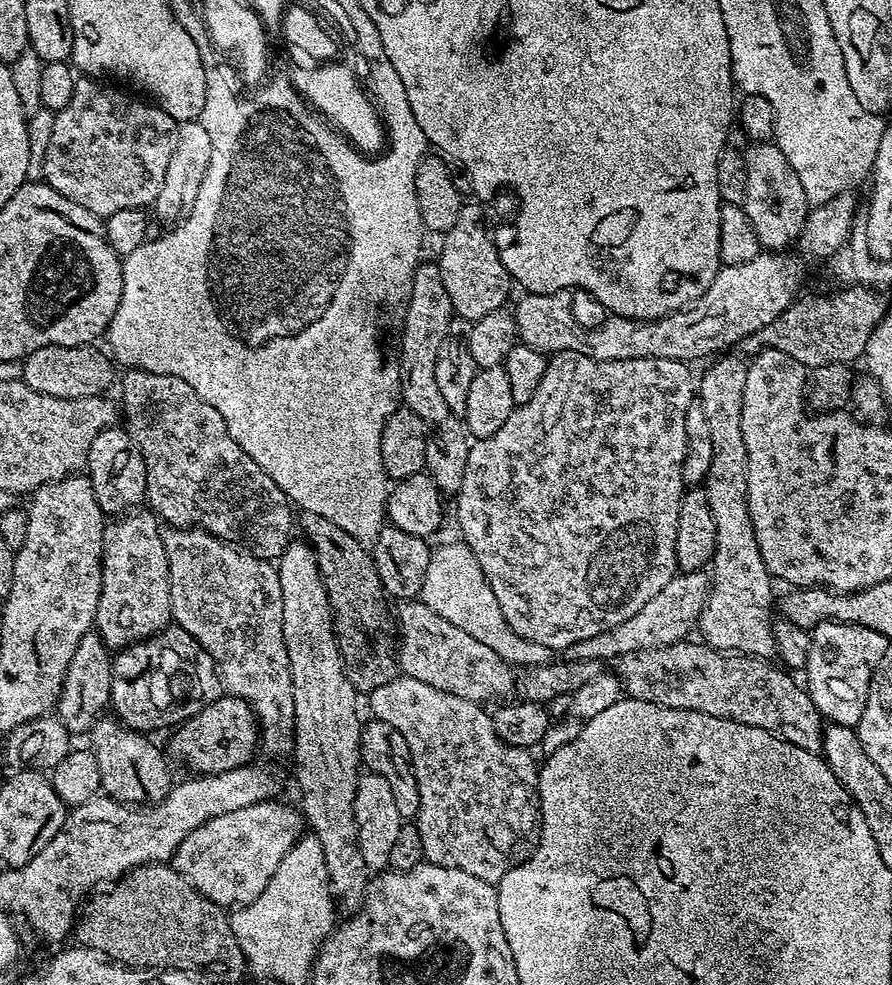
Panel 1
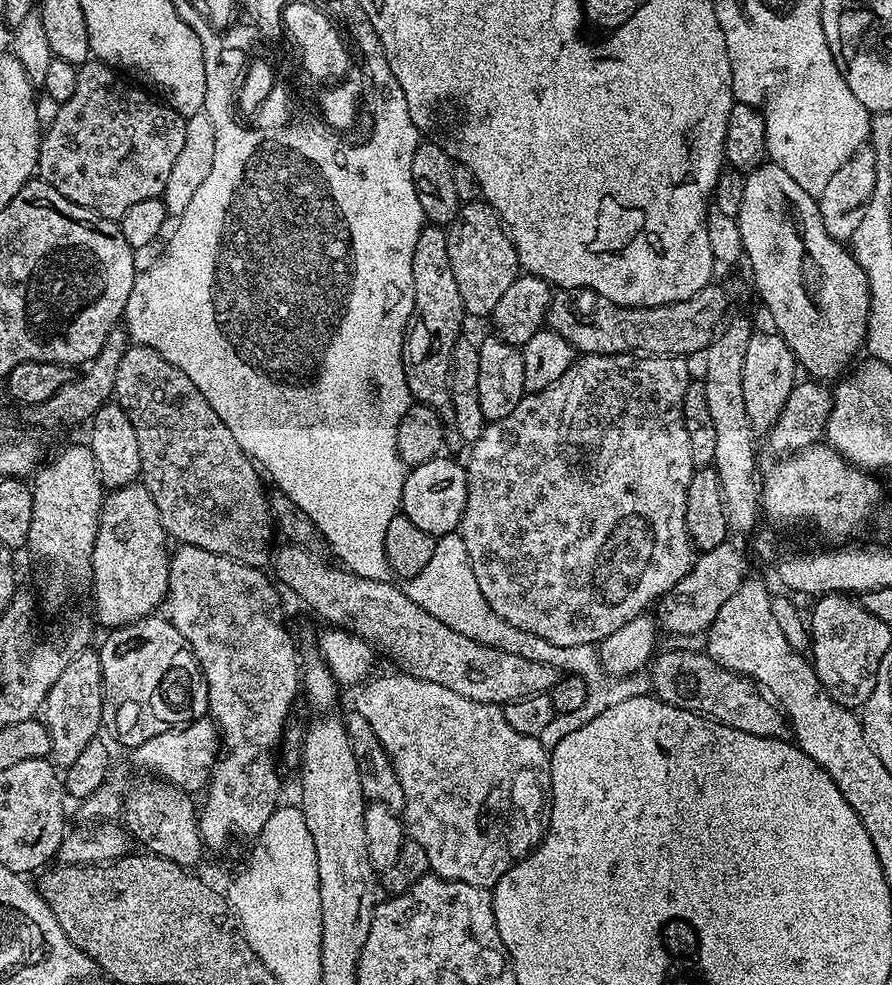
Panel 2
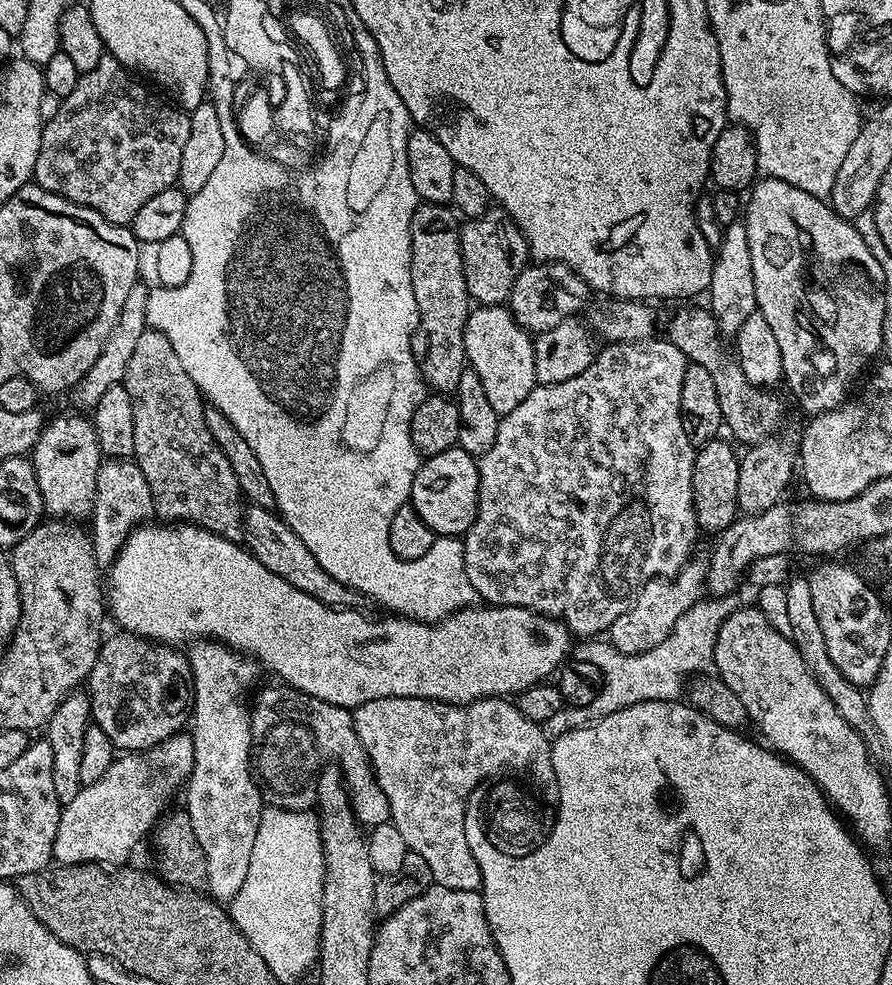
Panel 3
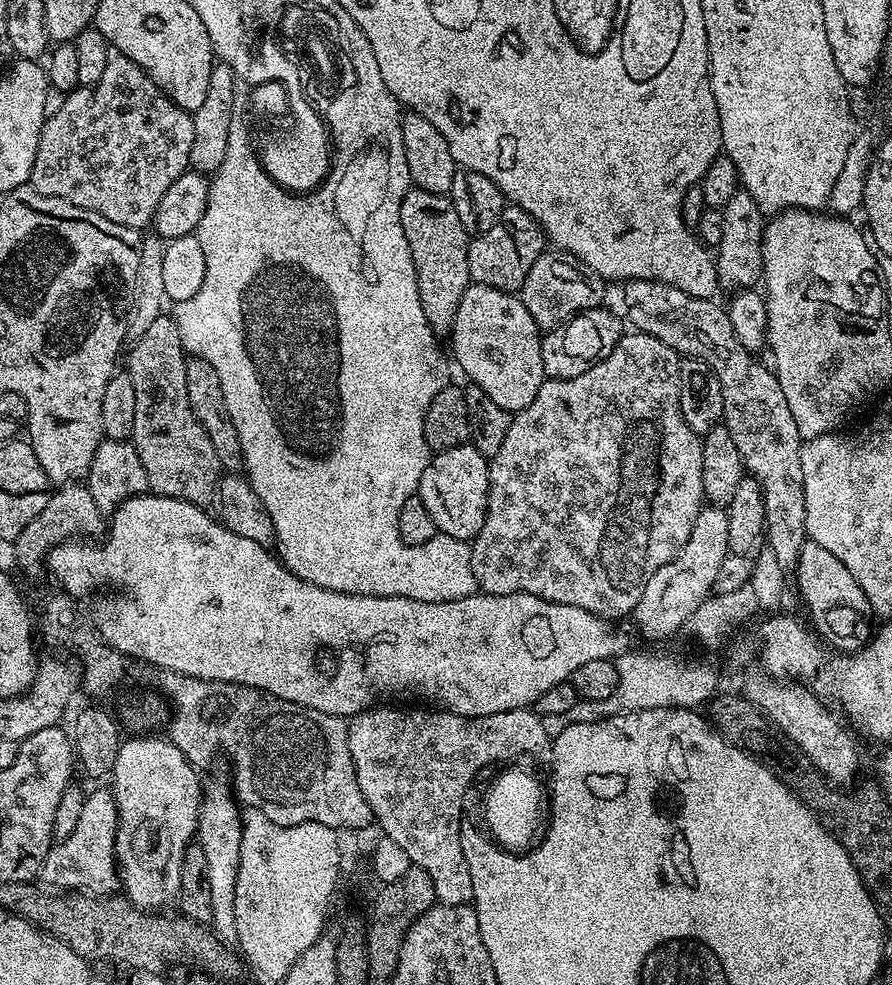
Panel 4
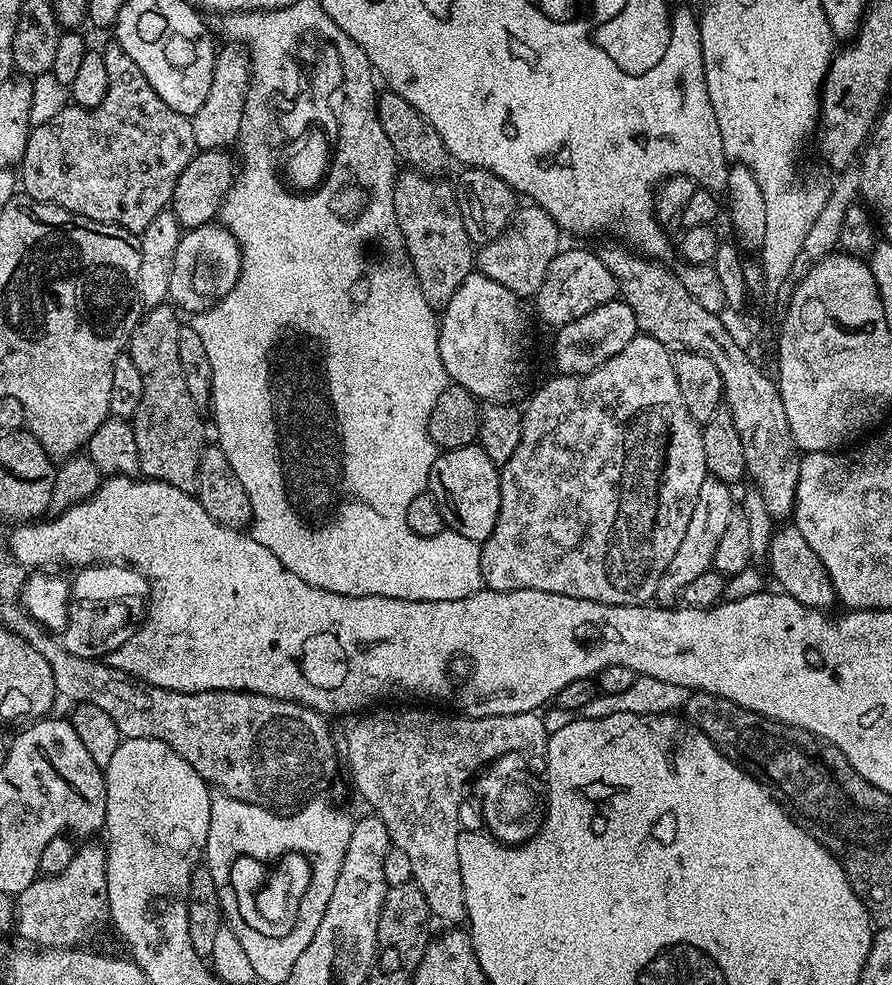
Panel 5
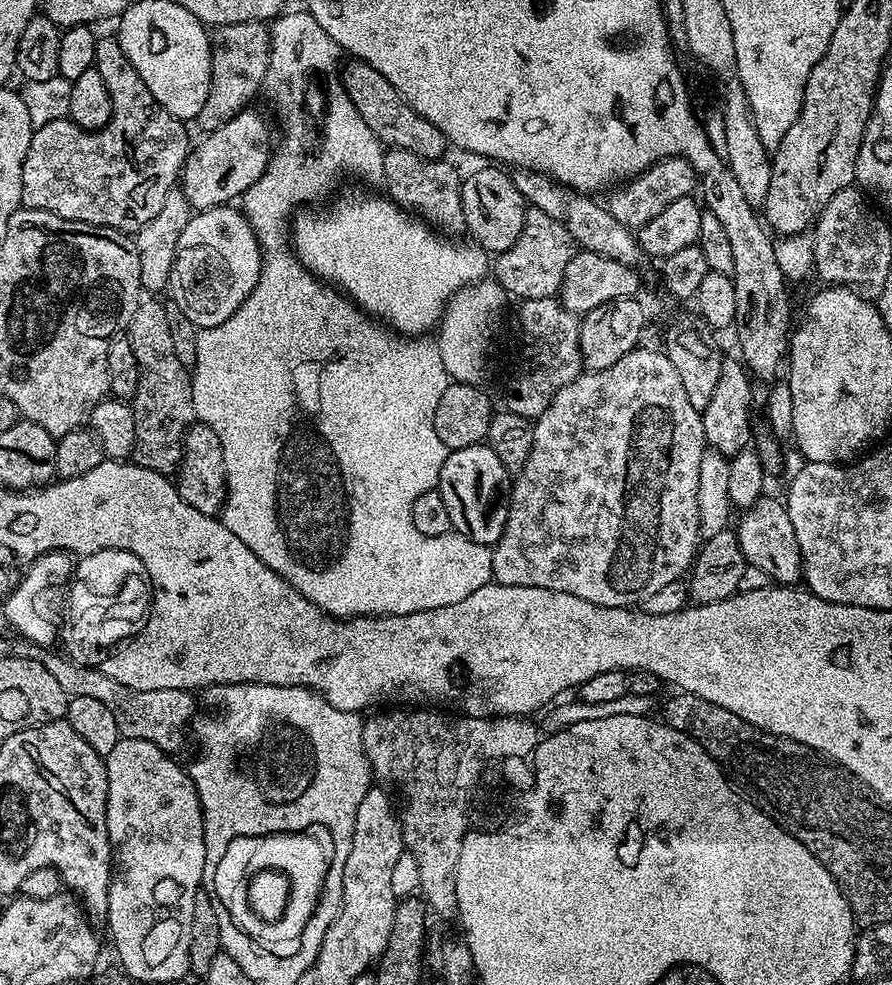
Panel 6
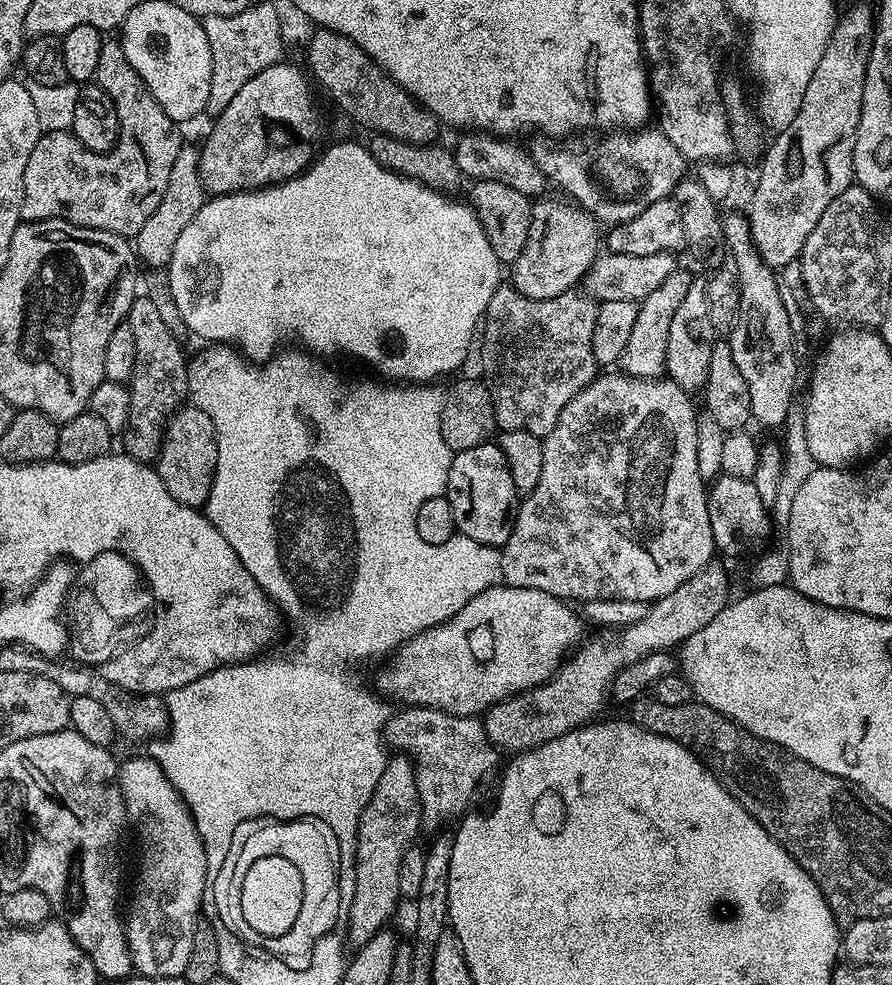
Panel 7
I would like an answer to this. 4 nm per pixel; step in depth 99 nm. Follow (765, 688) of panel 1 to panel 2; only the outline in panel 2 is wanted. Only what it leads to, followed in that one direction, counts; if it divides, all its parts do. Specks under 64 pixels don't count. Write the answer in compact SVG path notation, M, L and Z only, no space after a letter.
M676 648L673 652L662 652L650 664L650 688L657 700L682 710L699 712L734 730L746 730L746 734L777 738L789 735L790 725L783 711L748 677L714 662L704 650L691 652L688 648Z

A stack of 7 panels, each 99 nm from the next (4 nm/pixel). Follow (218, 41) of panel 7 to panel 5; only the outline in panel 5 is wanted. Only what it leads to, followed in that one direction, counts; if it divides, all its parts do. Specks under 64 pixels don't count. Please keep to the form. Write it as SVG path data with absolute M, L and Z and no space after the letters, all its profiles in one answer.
M228 42L225 48L221 47L216 54L214 62L214 78L210 78L210 91L206 93L206 102L192 115L192 129L194 130L194 142L200 150L224 150L241 139L244 124L244 107L248 104L248 80L253 79L252 58L244 44L240 42Z

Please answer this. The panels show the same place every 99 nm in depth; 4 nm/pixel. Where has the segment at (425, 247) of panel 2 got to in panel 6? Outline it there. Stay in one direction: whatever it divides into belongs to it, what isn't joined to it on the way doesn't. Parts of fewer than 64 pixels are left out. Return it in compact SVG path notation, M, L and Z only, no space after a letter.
M388 148L384 153L380 180L390 199L424 221L429 228L449 238L459 237L466 229L466 217L462 208L462 173L450 162L451 159L427 160L410 154L410 150Z

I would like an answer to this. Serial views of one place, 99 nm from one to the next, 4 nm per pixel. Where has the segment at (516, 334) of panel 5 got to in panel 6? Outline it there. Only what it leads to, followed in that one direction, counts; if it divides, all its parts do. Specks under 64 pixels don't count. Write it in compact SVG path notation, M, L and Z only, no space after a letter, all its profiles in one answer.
M485 278L476 284L468 284L456 291L444 314L440 318L438 333L435 337L438 350L442 354L442 366L446 366L449 377L458 384L483 385L484 375L488 372L488 355L492 352L492 339L496 336L496 323L504 316L504 307L510 303L510 297L495 278Z

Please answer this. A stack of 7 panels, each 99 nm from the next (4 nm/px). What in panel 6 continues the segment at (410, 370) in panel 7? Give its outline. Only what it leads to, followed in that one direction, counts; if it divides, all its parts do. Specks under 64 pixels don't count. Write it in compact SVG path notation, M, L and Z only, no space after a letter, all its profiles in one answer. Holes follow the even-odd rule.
M340 196L329 208L319 208L301 211L291 221L290 244L298 259L308 271L339 288L356 307L363 308L369 316L409 338L431 333L428 331L439 325L444 308L456 291L485 279L487 272L484 271L487 268L489 271L490 260L483 248L472 242L459 244L459 239L437 234L423 220L404 211L390 199ZM239 207L196 212L186 230L182 230L182 238L178 238L174 270L168 279L171 303L179 306L197 329L218 326L226 322L226 318L242 306L250 290L254 290L260 277L261 259L262 249L256 241L256 231Z

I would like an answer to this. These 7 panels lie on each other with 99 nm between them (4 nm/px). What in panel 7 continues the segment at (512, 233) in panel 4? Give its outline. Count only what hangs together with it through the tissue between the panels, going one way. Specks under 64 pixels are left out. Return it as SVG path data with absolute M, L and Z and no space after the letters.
M547 196L533 203L532 221L529 224L529 234L526 235L526 244L522 252L518 254L518 258L510 264L511 287L517 288L528 298L558 298L558 294L573 291L583 281L590 266L602 252L602 228L595 217L575 202L569 202L567 199L559 200L556 196Z

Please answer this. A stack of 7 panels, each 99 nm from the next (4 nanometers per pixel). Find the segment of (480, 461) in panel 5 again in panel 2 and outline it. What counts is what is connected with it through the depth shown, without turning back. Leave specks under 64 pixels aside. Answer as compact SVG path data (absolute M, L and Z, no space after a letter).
M448 454L436 456L430 462L415 465L405 475L400 499L400 512L414 522L414 526L426 530L426 534L437 538L455 533L466 510L468 493L468 470L463 463L451 460Z

